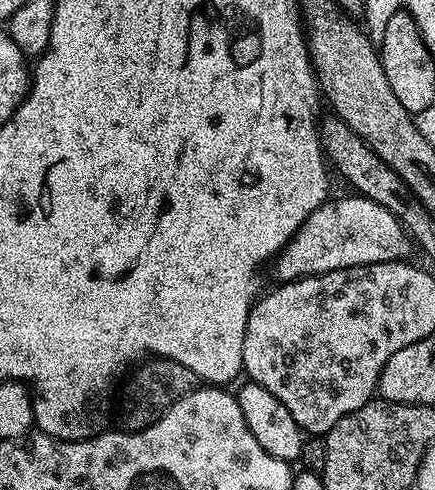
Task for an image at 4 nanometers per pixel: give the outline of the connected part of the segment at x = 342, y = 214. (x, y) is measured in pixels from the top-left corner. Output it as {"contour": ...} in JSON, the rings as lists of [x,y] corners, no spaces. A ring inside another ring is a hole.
{"contour":[[[349,195],[342,197],[339,201],[327,200],[321,205],[296,231],[296,235],[288,244],[282,248],[276,260],[273,262],[272,270],[279,278],[279,282],[297,281],[300,277],[311,277],[328,271],[340,271],[357,265],[375,265],[385,261],[407,260],[411,251],[414,251],[414,243],[410,235],[406,233],[403,226],[380,203],[372,203],[372,199]]]}

